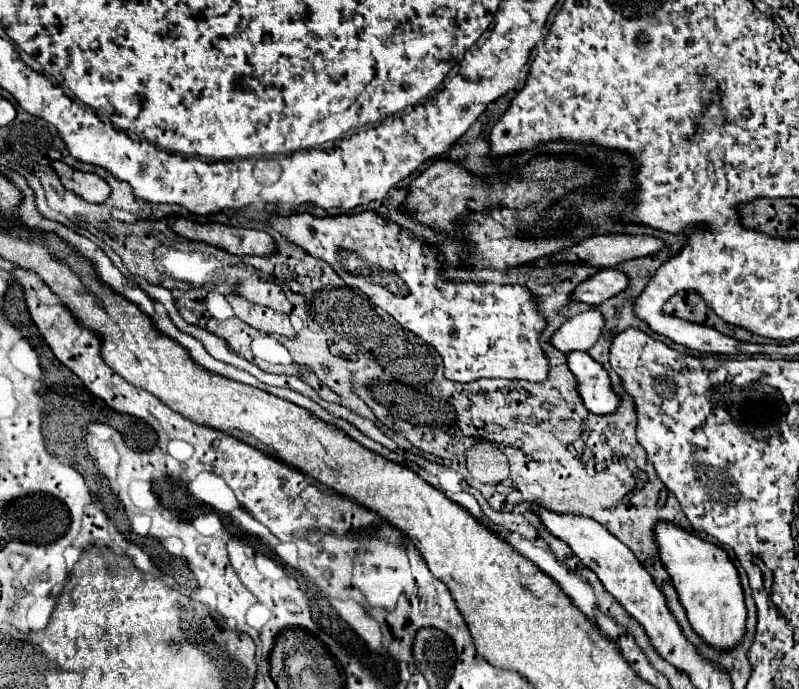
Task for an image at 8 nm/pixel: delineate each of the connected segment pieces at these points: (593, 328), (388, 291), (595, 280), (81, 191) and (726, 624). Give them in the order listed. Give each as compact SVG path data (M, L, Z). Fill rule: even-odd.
M591 309L567 319L551 337L551 345L563 353L587 351L595 345L603 329L603 317Z
M365 211L359 215L339 217L313 217L309 213L297 213L291 217L273 215L271 227L283 233L289 241L303 247L309 255L327 261L349 287L365 293L377 307L387 311L405 329L419 335L425 343L433 345L443 359L445 377L459 383L469 383L481 377L497 379L525 379L543 381L547 379L549 365L545 353L537 341L545 321L535 309L535 297L519 285L495 285L495 283L453 283L441 279L441 255L433 255L419 239L409 237L395 223L383 221L377 213Z
M601 269L573 289L571 301L601 305L603 301L621 293L625 287L627 287L627 277L623 277L617 269Z
M53 161L51 167L57 173L57 177L61 179L63 187L73 191L81 199L85 199L89 203L103 203L109 197L109 191L111 191L109 185L95 173L75 171L69 165L65 165L63 161Z
M659 521L655 525L659 559L665 565L693 631L715 651L733 651L745 637L747 609L739 573L729 555L715 543L703 541L679 525Z

